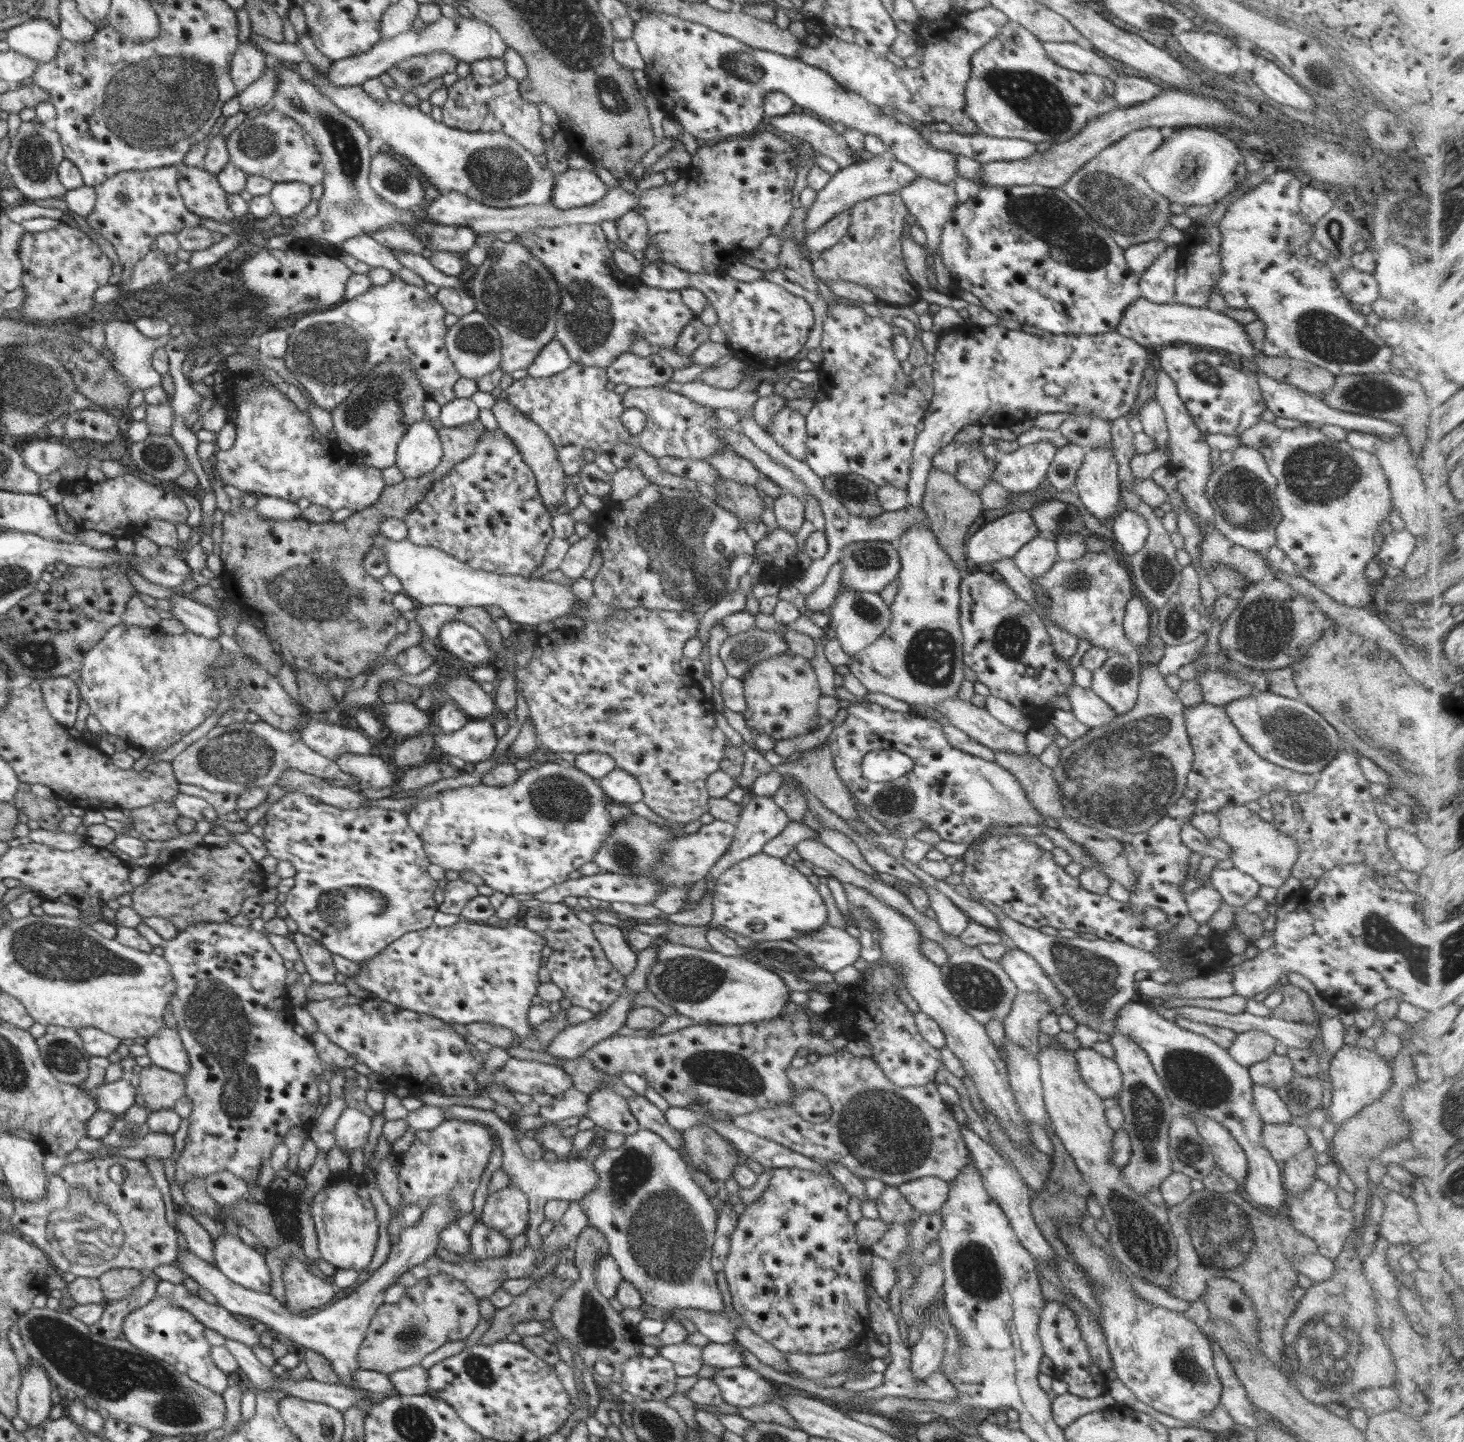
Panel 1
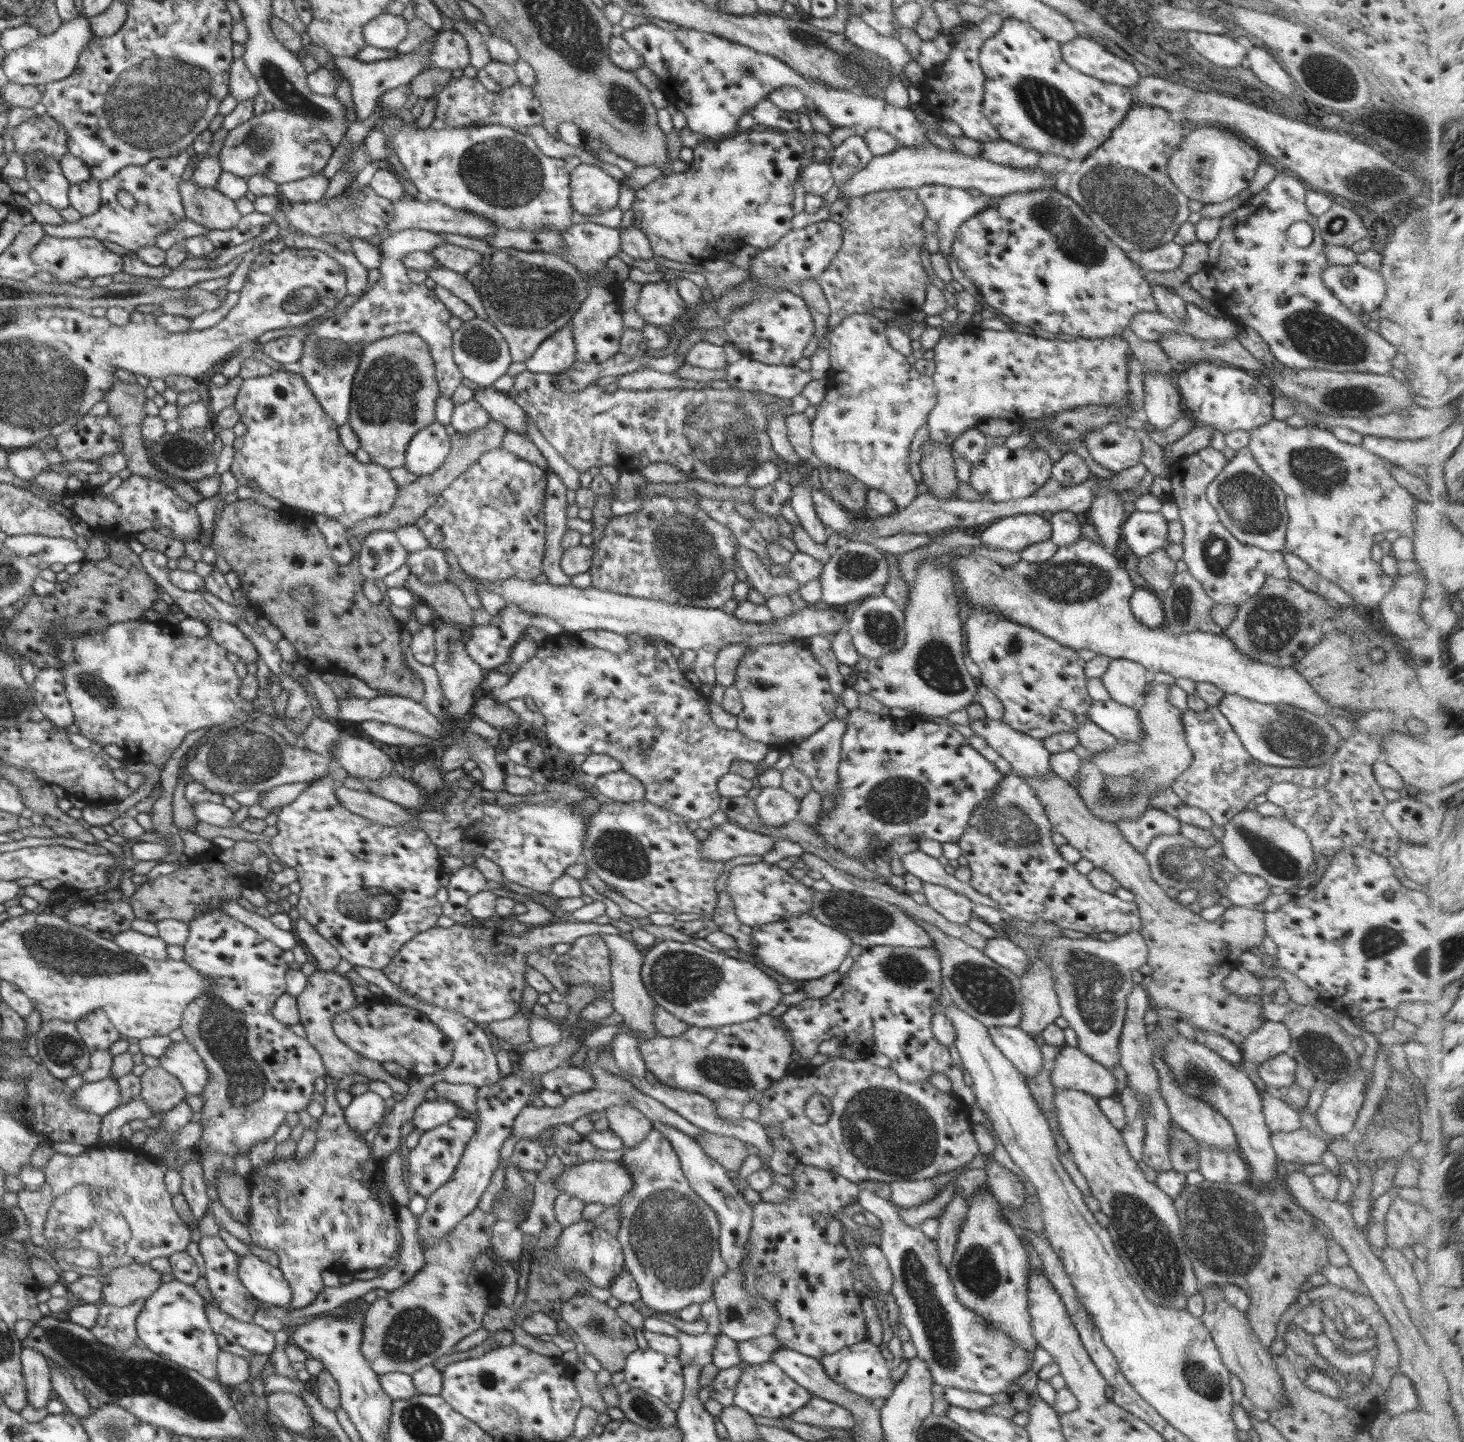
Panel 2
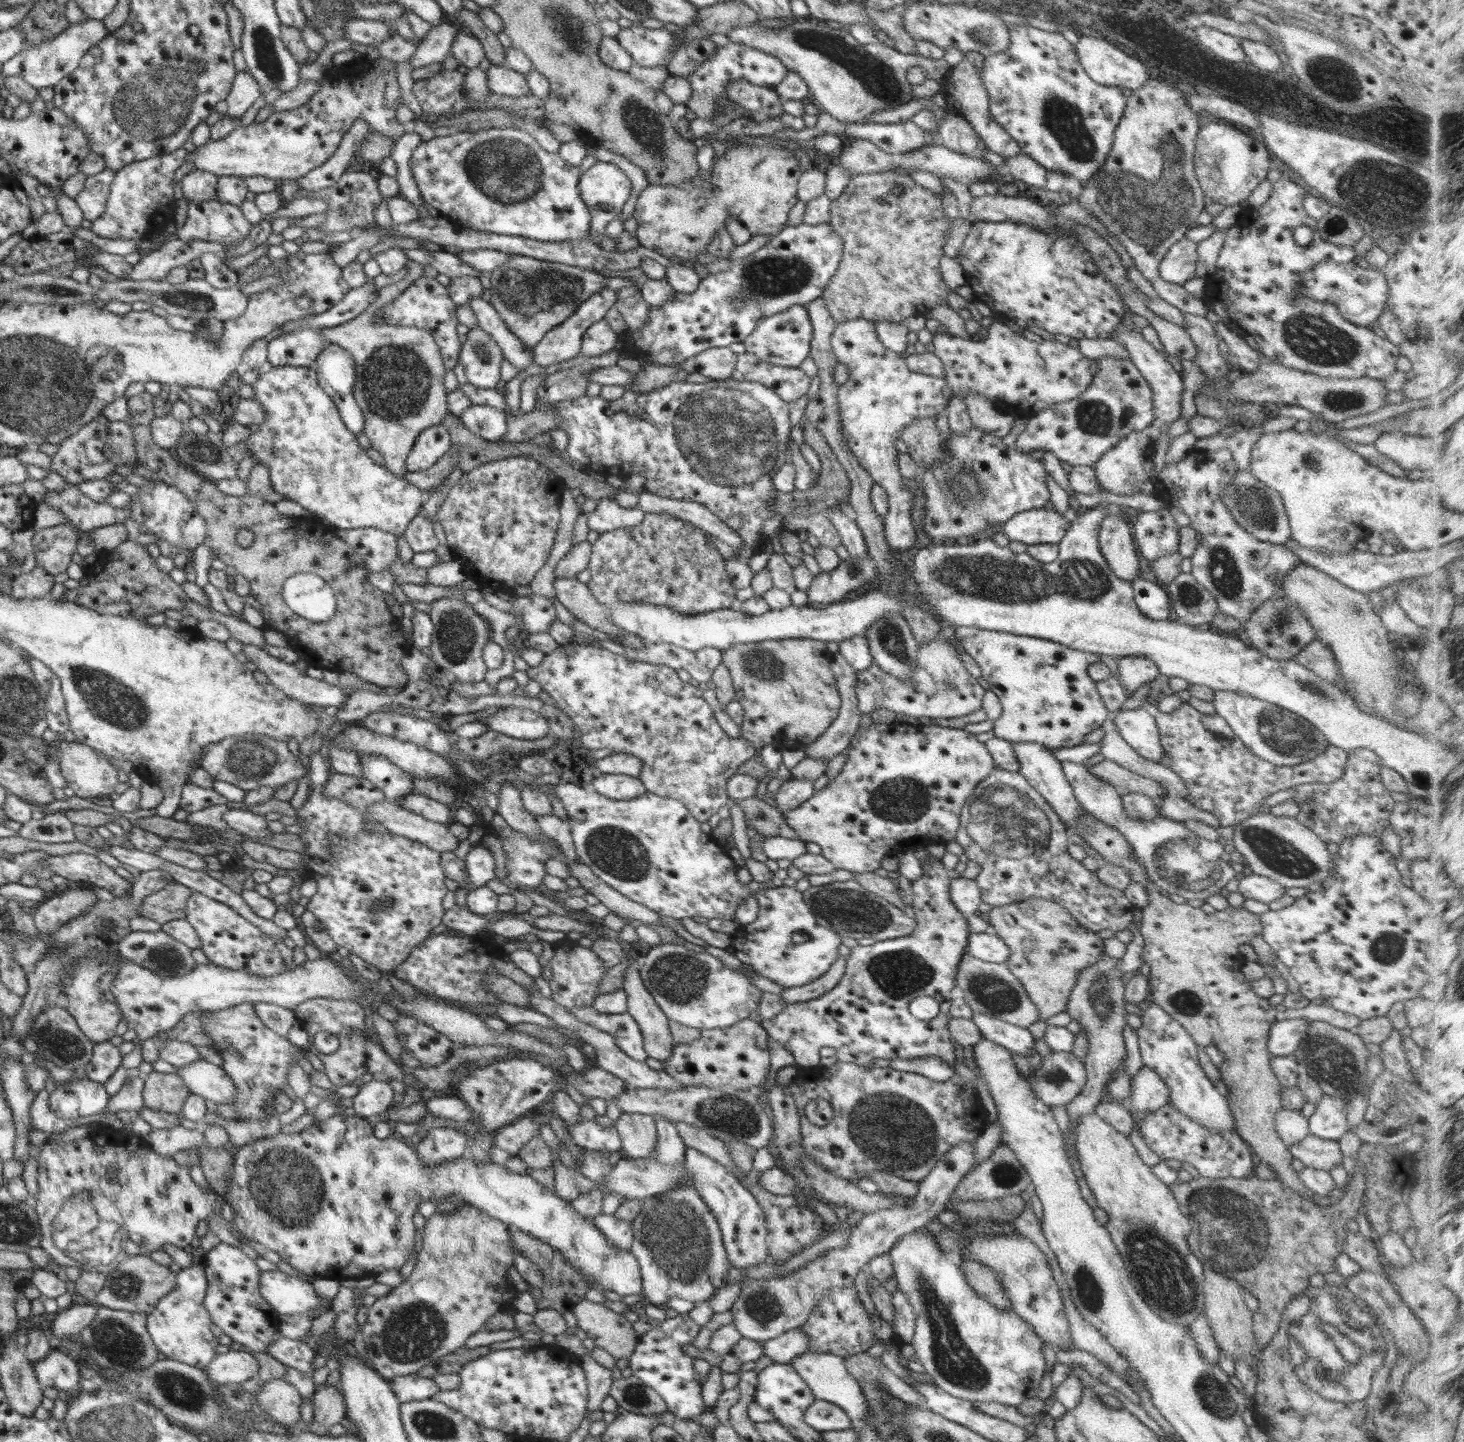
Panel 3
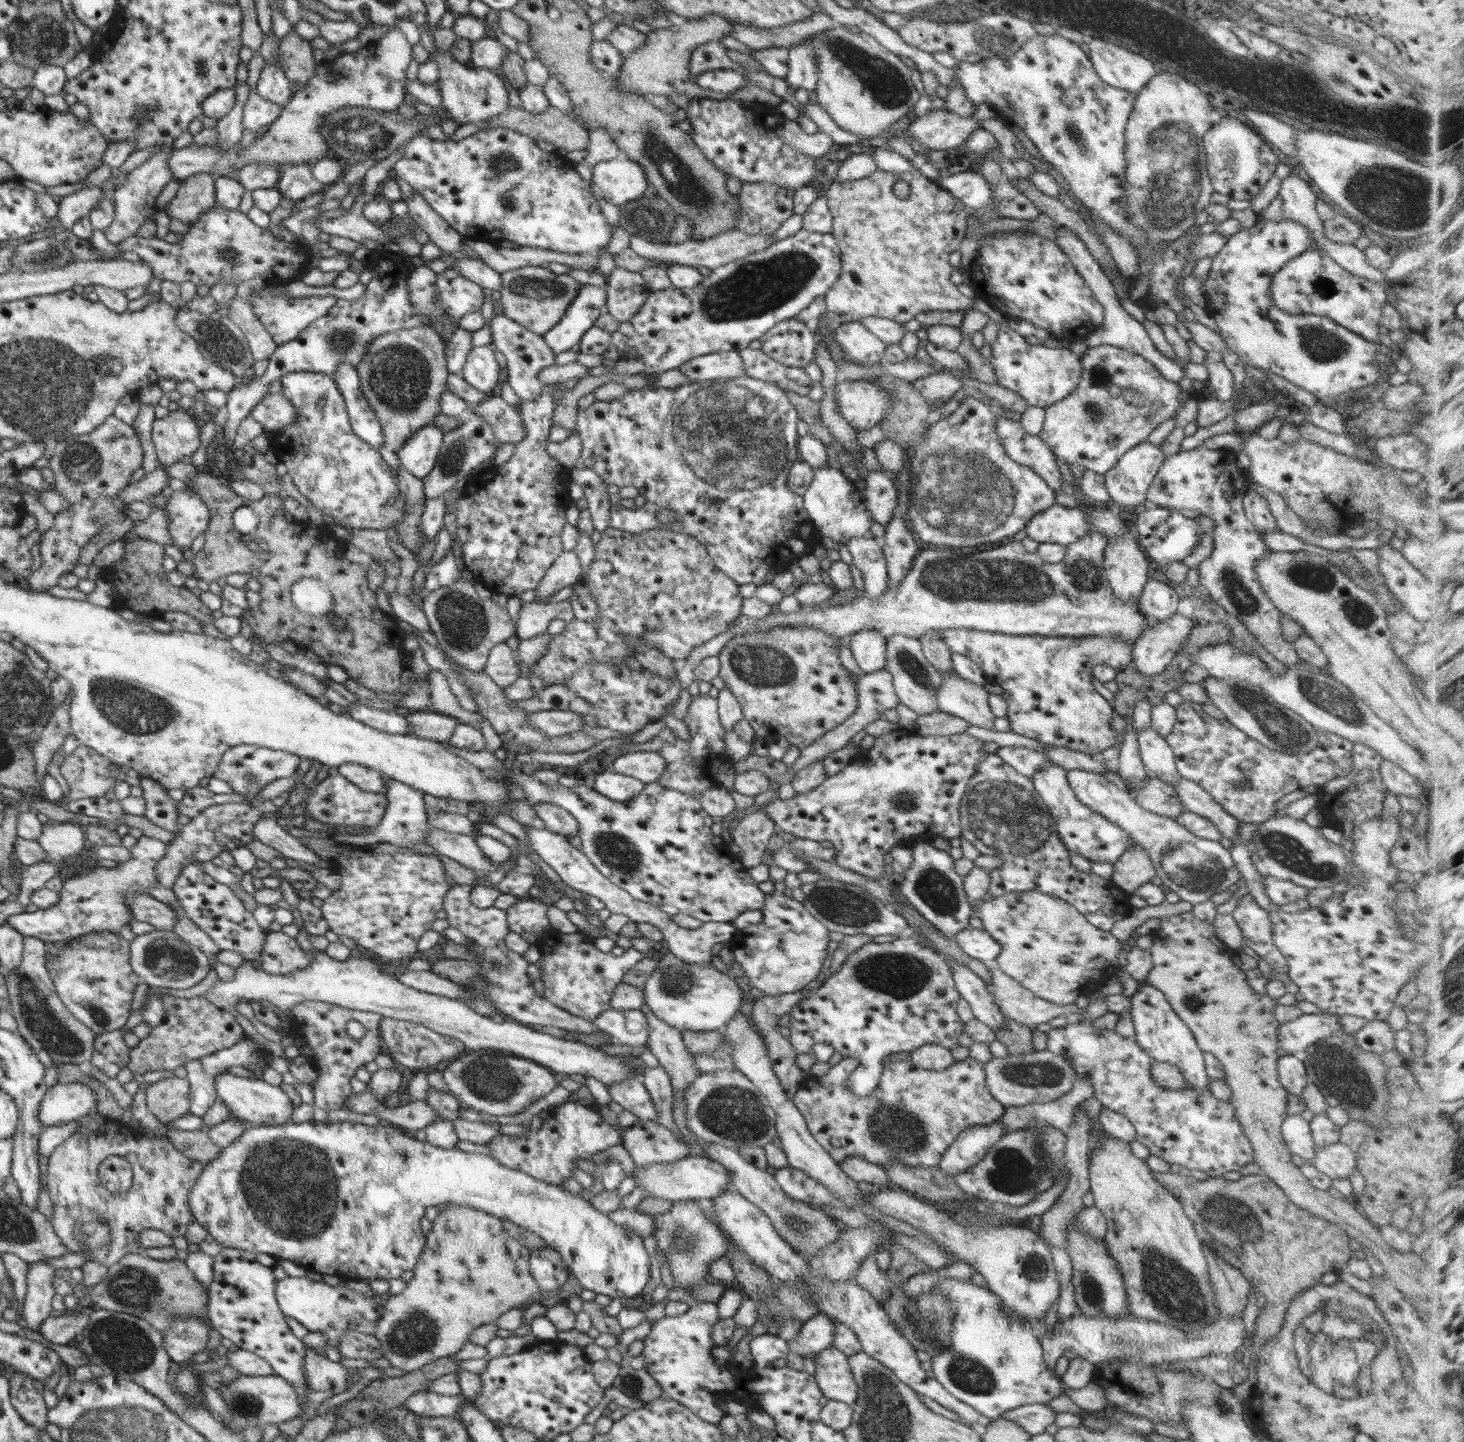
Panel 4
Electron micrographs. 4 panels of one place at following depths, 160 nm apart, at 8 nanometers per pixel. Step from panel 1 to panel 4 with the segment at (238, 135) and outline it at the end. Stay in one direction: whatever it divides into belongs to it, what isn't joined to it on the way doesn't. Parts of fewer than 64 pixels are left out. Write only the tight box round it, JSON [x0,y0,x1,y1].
[170,26,412,180]

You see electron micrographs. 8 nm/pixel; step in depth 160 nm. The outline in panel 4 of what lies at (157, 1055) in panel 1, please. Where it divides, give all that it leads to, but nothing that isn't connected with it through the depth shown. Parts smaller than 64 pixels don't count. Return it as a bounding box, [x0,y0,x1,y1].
[215,1072,293,1127]

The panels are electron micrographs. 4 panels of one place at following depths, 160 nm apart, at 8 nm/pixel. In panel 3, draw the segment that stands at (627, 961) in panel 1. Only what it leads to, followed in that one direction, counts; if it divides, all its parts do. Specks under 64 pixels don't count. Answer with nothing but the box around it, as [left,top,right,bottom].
[622,954,676,1062]

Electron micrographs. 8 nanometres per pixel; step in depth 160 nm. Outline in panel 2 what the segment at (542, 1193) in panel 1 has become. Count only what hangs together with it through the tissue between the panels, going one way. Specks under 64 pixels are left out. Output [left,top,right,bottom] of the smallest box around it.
[557,1161,633,1207]

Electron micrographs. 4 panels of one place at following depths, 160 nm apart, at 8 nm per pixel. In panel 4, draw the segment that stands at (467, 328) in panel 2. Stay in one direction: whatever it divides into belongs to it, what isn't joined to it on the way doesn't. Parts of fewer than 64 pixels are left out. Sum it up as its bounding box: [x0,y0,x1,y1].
[461,345,500,395]

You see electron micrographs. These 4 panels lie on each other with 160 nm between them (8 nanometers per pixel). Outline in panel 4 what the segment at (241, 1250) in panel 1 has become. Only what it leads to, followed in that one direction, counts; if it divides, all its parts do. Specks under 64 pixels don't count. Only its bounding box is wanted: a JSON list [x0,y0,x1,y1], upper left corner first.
[275,1275,383,1363]

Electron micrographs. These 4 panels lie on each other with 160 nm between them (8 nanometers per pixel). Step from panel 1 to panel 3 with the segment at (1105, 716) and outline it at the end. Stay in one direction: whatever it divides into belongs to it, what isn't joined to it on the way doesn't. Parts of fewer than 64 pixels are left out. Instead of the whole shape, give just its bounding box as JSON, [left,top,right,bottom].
[1110,707,1163,763]

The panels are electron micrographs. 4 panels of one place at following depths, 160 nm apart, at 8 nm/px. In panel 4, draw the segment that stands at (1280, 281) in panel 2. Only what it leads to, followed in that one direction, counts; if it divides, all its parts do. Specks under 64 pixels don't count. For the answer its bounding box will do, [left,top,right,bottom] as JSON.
[1203,220,1391,400]

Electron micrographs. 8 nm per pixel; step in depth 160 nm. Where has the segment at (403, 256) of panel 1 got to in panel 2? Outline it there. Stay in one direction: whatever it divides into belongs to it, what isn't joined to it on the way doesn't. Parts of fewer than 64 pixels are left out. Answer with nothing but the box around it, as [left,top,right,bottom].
[426,266,489,320]

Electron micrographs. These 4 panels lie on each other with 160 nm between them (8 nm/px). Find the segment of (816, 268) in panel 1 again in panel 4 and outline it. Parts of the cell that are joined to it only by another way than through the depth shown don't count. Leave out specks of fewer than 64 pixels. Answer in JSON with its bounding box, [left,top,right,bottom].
[824,171,974,324]

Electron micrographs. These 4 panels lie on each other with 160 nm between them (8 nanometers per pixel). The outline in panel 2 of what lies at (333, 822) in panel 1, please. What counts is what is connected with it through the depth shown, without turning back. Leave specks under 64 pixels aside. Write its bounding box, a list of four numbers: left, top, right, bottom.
[270,775,443,970]

